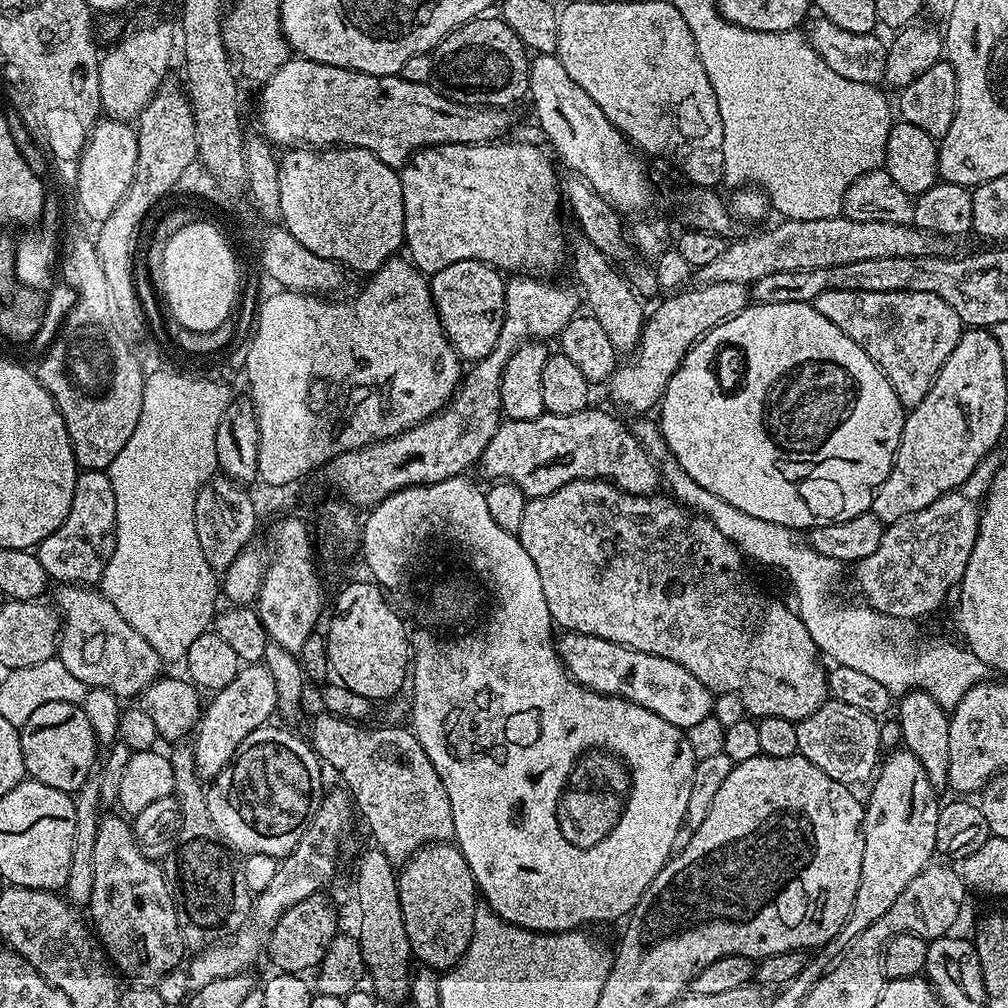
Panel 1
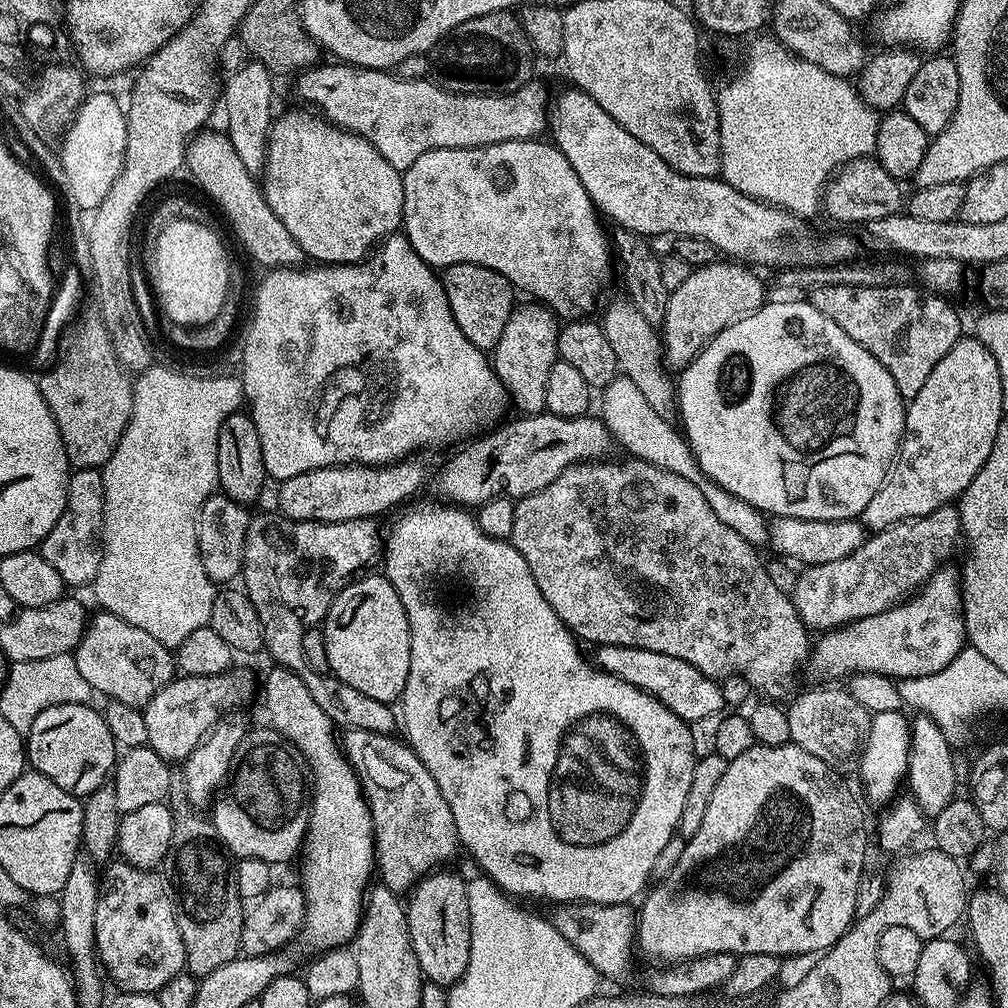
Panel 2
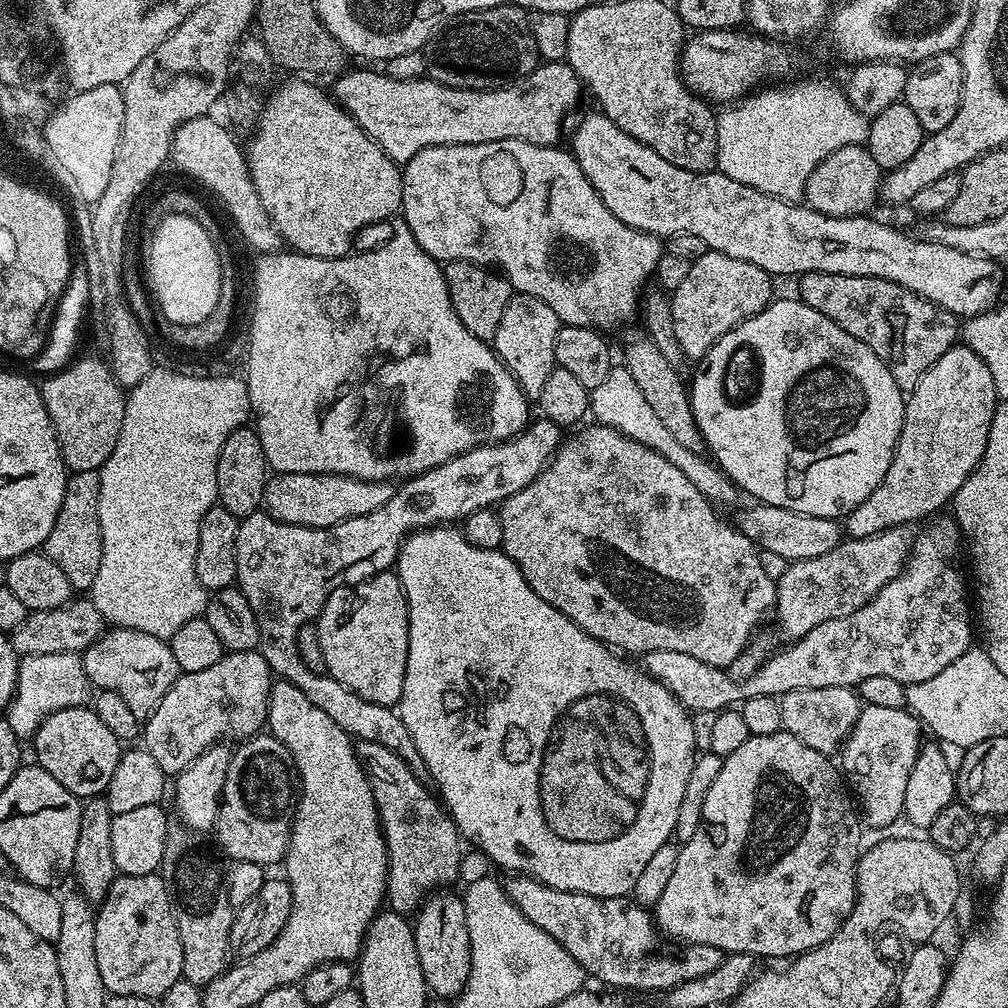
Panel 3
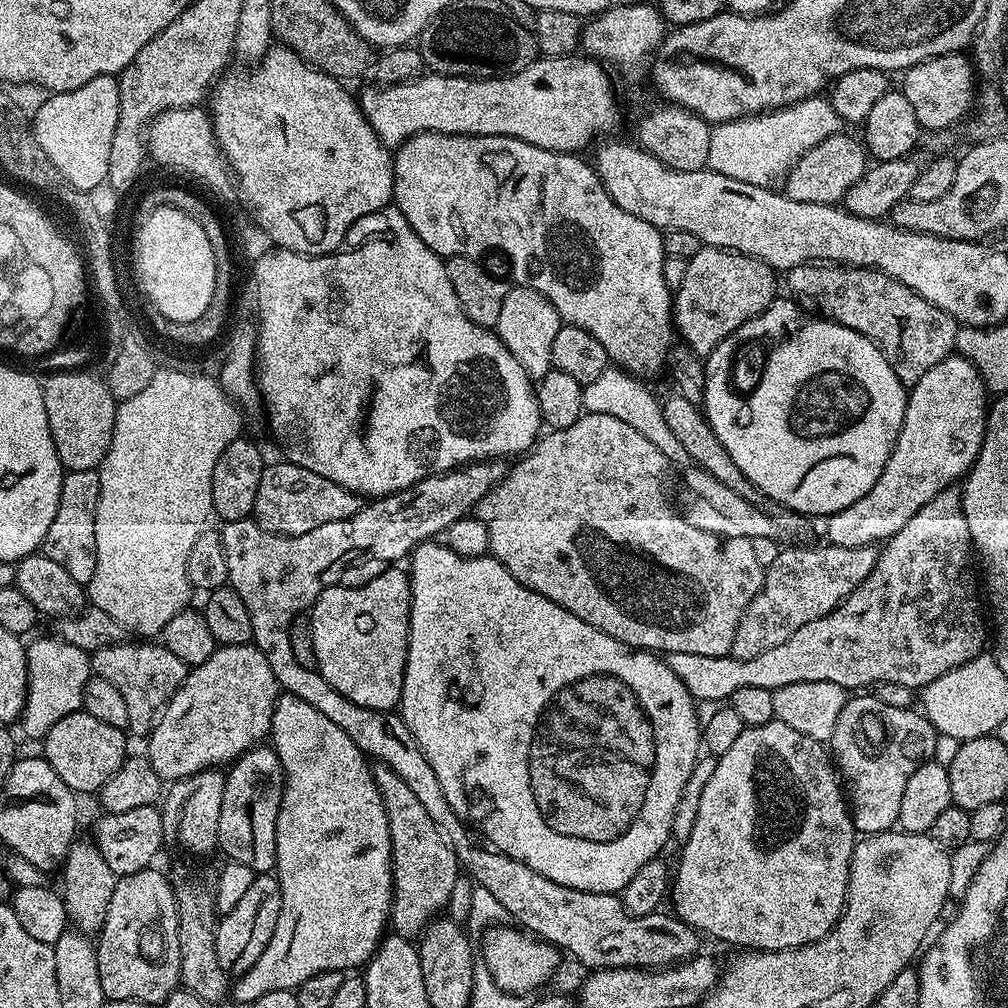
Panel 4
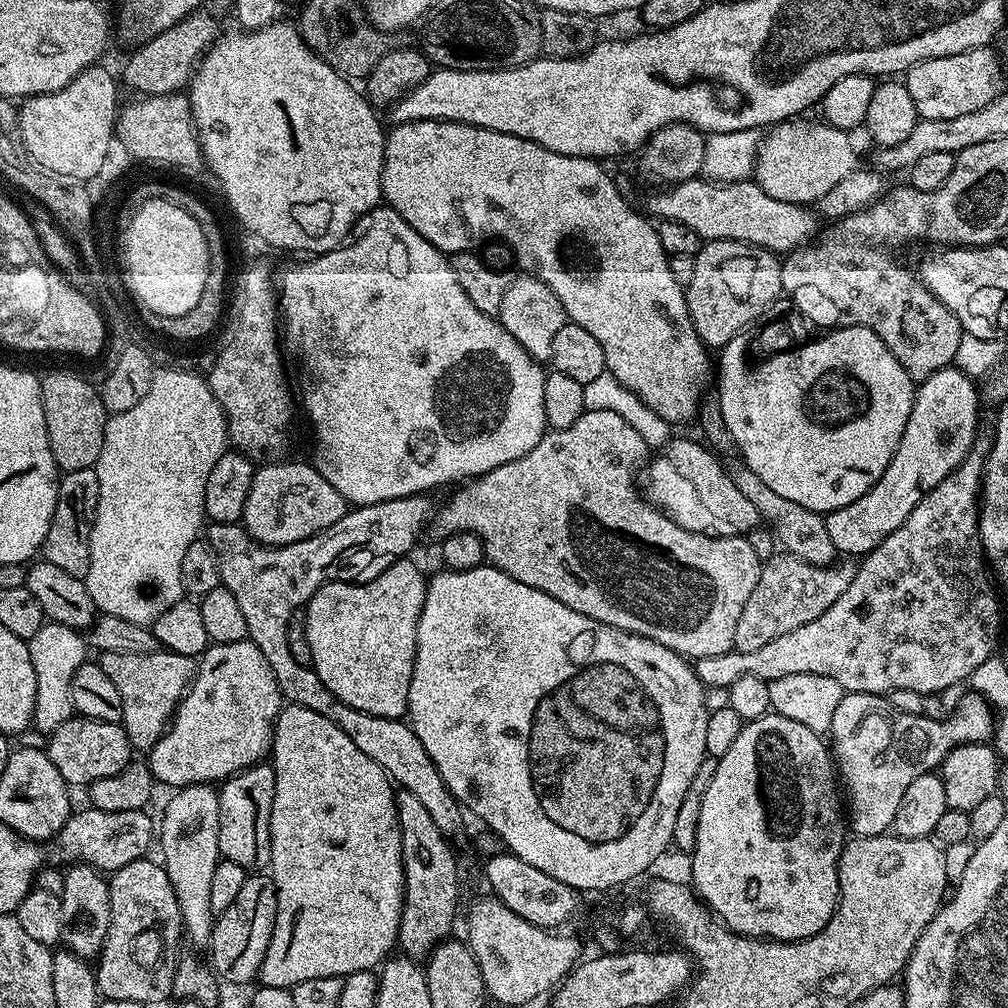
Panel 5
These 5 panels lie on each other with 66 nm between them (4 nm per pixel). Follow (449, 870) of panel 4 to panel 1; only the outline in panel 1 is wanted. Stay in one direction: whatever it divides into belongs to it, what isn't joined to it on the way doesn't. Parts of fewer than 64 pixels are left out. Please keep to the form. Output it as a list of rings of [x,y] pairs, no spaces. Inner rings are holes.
[[[320,710],[312,720],[310,743],[321,761],[327,767],[329,764],[337,768],[341,778],[348,783],[346,788],[354,801],[355,811],[359,815],[361,812],[368,823],[371,843],[382,850],[382,854],[393,866],[402,866],[419,848],[425,848],[428,844],[443,844],[453,839],[454,814],[450,814],[450,798],[446,798],[446,786],[442,786],[442,778],[438,778],[438,770],[434,770],[434,762],[426,758],[426,750],[422,750],[422,742],[418,742],[411,727],[364,727],[368,726]]]

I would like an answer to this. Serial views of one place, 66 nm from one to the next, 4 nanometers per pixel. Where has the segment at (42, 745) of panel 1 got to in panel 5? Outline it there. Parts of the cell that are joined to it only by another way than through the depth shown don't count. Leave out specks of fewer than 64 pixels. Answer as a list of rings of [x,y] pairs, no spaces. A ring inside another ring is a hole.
[[[73,715],[71,720],[62,722],[62,726],[58,726],[58,730],[54,730],[47,740],[46,751],[50,762],[58,766],[58,774],[62,774],[69,786],[91,786],[102,778],[118,774],[134,760],[132,743],[120,724],[92,720],[89,716]]]

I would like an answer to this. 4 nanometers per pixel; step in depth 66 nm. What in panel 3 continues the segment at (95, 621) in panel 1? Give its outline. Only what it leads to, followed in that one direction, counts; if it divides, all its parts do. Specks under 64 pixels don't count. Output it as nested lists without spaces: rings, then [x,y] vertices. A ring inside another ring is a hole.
[[[109,627],[82,653],[82,659],[89,685],[102,692],[118,694],[118,698],[125,700],[126,706],[141,718],[151,716],[166,690],[182,675],[169,641],[129,628]]]

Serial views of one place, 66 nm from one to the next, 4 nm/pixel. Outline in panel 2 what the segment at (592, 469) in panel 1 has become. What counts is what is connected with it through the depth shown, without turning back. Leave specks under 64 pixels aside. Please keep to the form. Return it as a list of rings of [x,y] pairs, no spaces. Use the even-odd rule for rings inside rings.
[[[546,410],[535,415],[521,415],[520,420],[509,419],[499,426],[477,435],[457,456],[452,457],[444,466],[444,469],[436,476],[436,492],[441,501],[453,506],[479,506],[485,504],[490,498],[505,495],[509,498],[529,496],[554,482],[562,470],[566,470],[571,464],[583,464],[585,462],[600,462],[604,456],[614,447],[614,439],[607,426],[600,418],[592,414],[585,414],[578,418],[562,418],[551,416]]]

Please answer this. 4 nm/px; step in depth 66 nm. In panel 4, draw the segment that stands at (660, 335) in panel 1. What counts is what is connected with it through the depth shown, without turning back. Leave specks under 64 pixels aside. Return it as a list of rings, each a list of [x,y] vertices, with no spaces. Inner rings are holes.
[[[702,246],[698,254],[694,254],[686,266],[686,276],[682,284],[674,291],[674,328],[679,339],[687,344],[697,356],[708,357],[730,334],[738,330],[750,318],[760,316],[777,299],[777,273],[766,262],[753,256],[743,256],[741,252],[729,252],[727,248],[710,248]]]

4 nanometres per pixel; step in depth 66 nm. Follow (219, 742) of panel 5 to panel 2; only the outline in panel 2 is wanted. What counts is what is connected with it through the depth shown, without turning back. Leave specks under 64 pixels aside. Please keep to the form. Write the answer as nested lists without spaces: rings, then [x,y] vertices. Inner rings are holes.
[[[233,666],[217,676],[177,675],[142,709],[146,718],[147,747],[154,749],[164,760],[183,762],[217,720],[229,710],[239,709],[236,707],[246,703],[255,692],[257,695],[258,680],[239,666]]]

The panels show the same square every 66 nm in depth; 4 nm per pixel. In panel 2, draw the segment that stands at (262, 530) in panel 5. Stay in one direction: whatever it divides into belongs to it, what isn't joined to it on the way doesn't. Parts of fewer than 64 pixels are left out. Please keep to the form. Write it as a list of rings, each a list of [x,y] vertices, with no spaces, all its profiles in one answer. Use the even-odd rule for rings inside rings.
[[[405,458],[392,464],[339,464],[333,468],[306,470],[306,474],[294,474],[294,478],[279,481],[280,508],[279,511],[290,520],[313,520],[323,524],[337,524],[351,520],[370,520],[380,518],[383,512],[391,508],[399,509],[403,500],[408,500],[424,484],[428,476],[428,464],[420,458]]]

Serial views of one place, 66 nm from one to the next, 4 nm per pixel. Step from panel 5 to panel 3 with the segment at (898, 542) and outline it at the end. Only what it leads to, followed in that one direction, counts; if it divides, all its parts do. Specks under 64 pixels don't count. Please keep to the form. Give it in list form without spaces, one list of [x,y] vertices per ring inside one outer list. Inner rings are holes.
[[[933,519],[933,524],[913,539],[904,567],[878,590],[873,600],[846,618],[814,626],[814,630],[789,643],[789,648],[773,651],[760,669],[744,682],[735,684],[725,669],[698,662],[698,658],[674,650],[643,653],[642,667],[648,675],[662,682],[692,714],[708,710],[719,712],[733,702],[743,702],[752,696],[779,698],[790,690],[803,688],[852,688],[866,678],[895,678],[906,686],[926,682],[934,678],[934,674],[946,670],[954,658],[962,658],[966,649],[974,644],[970,588],[964,585],[964,572],[960,569],[962,533],[955,519],[947,519]]]

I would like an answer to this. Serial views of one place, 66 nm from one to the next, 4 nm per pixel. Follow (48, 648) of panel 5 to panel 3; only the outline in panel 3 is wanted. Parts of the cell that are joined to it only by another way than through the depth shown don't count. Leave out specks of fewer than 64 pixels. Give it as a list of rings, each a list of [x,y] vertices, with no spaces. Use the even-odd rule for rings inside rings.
[[[54,652],[48,654],[30,654],[29,656],[20,656],[20,665],[18,666],[18,682],[16,683],[16,692],[12,700],[8,703],[6,709],[6,719],[10,730],[14,730],[17,740],[21,742],[31,741],[35,736],[38,726],[50,718],[50,714],[58,714],[58,710],[67,708],[82,708],[89,703],[90,685],[86,678],[84,661],[75,652]]]

